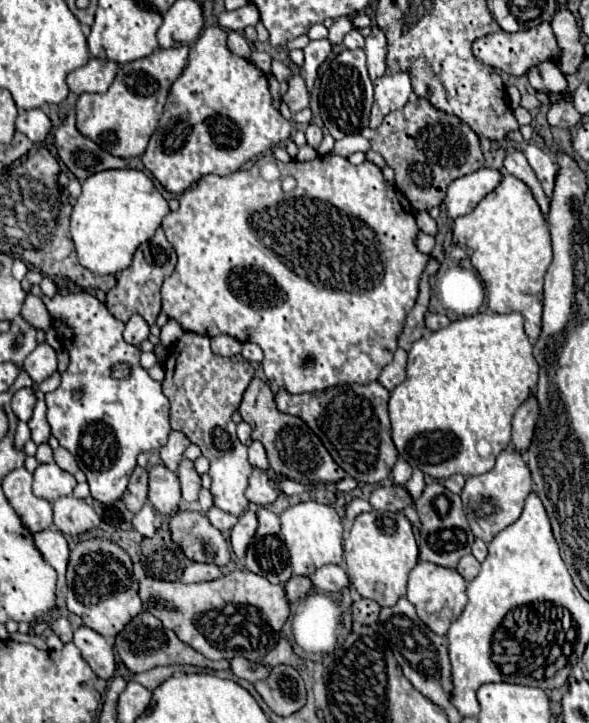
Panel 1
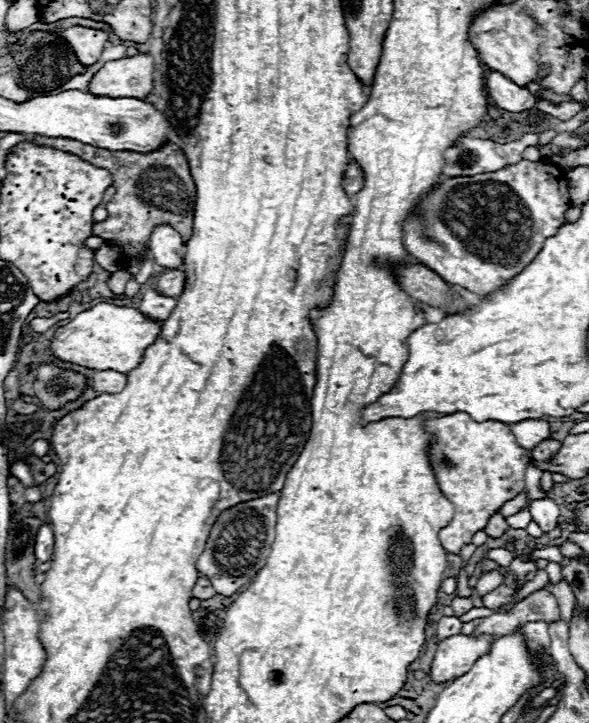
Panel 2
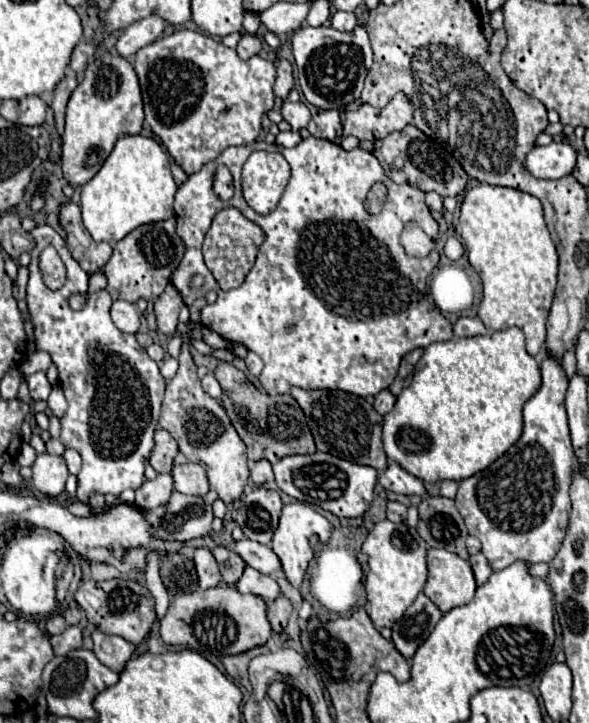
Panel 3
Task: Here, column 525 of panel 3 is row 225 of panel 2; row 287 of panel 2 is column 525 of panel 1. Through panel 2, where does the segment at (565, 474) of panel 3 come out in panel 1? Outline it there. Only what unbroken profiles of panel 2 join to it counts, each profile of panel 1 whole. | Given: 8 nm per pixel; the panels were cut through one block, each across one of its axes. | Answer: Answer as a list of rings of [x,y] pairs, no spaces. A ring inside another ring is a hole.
[[[516,448],[502,450],[496,458],[496,466],[490,472],[482,476],[468,476],[466,486],[462,490],[462,502],[464,502],[464,512],[474,536],[490,544],[498,532],[514,524],[522,514],[528,494],[532,492],[532,484],[534,480],[532,480],[528,462],[524,462],[522,452]]]

